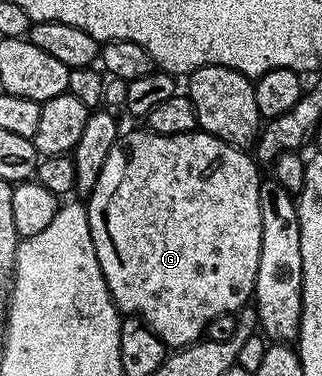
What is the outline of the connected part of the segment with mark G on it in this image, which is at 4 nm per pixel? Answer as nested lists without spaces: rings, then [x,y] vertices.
[[[194,130],[175,134],[174,136],[158,136],[144,134],[137,136],[126,148],[114,146],[107,154],[99,171],[98,180],[92,192],[87,196],[87,211],[89,214],[89,229],[95,246],[95,254],[99,258],[99,266],[103,270],[103,278],[109,287],[109,296],[117,305],[121,314],[132,314],[144,320],[145,325],[163,341],[170,349],[176,350],[187,344],[196,344],[206,335],[210,320],[220,316],[229,316],[241,311],[250,303],[254,295],[257,267],[260,260],[261,218],[259,202],[259,186],[262,173],[257,173],[258,161],[252,155],[240,152],[228,139],[212,136],[209,132]]]

